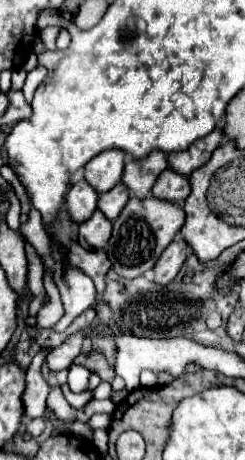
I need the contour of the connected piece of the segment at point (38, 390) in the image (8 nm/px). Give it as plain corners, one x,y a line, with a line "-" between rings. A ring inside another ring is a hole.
44,352
34,356
28,372
26,372
26,390
22,394
22,404
24,404
24,416
26,418
38,418
42,416
44,408
46,408
46,398
50,392
50,386
44,382
40,368
44,364

